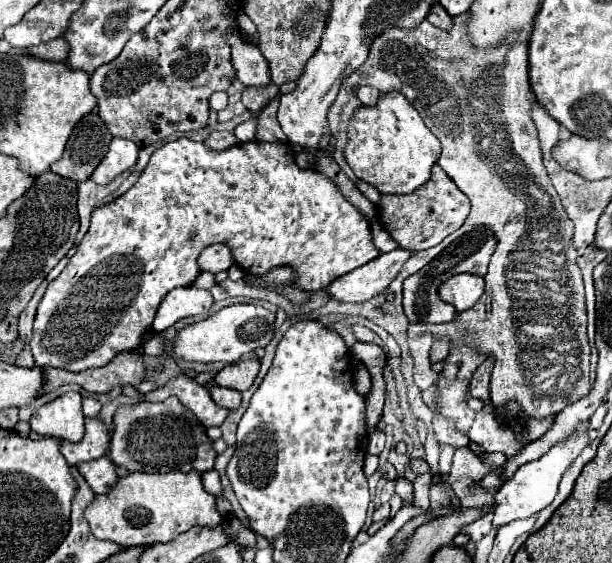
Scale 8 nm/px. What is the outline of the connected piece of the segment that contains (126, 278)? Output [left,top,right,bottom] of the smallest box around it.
[31,138,381,372]

